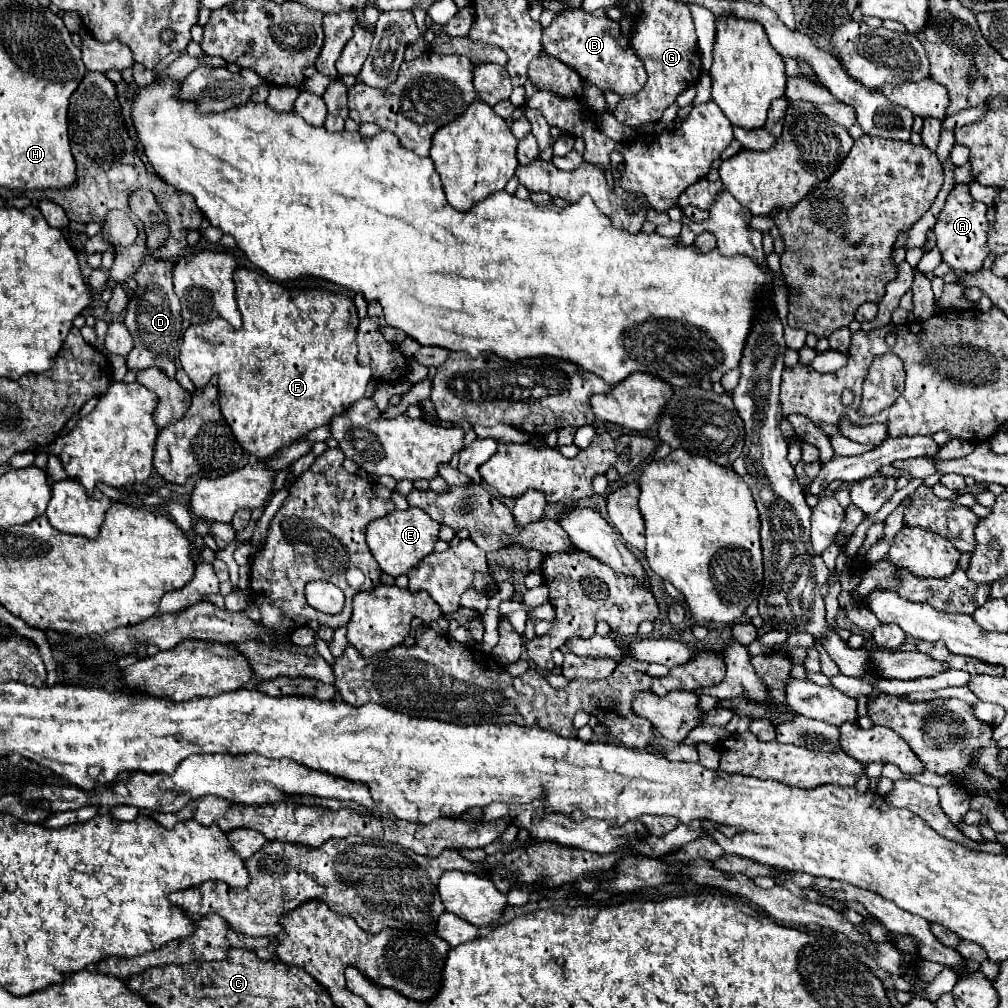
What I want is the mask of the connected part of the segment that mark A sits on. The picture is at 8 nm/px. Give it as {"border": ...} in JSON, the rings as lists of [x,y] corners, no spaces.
{"border":[[[955,184],[935,224],[937,248],[941,250],[945,264],[949,264],[955,270],[965,270],[965,272],[975,272],[977,268],[983,266],[983,260],[989,254],[989,248],[987,248],[989,224],[987,224],[985,212],[987,212],[987,206],[971,198],[967,184]]]}

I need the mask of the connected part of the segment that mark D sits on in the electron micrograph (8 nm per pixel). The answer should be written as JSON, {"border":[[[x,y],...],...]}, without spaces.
{"border":[[[153,256],[145,258],[145,264],[137,270],[137,292],[131,296],[129,308],[125,312],[125,326],[131,332],[135,340],[135,348],[129,352],[125,358],[127,370],[139,372],[147,368],[159,368],[163,370],[169,378],[175,378],[175,354],[179,350],[179,340],[181,340],[181,308],[179,300],[173,292],[173,282],[171,282],[171,270],[173,262],[171,260],[155,260]]]}

